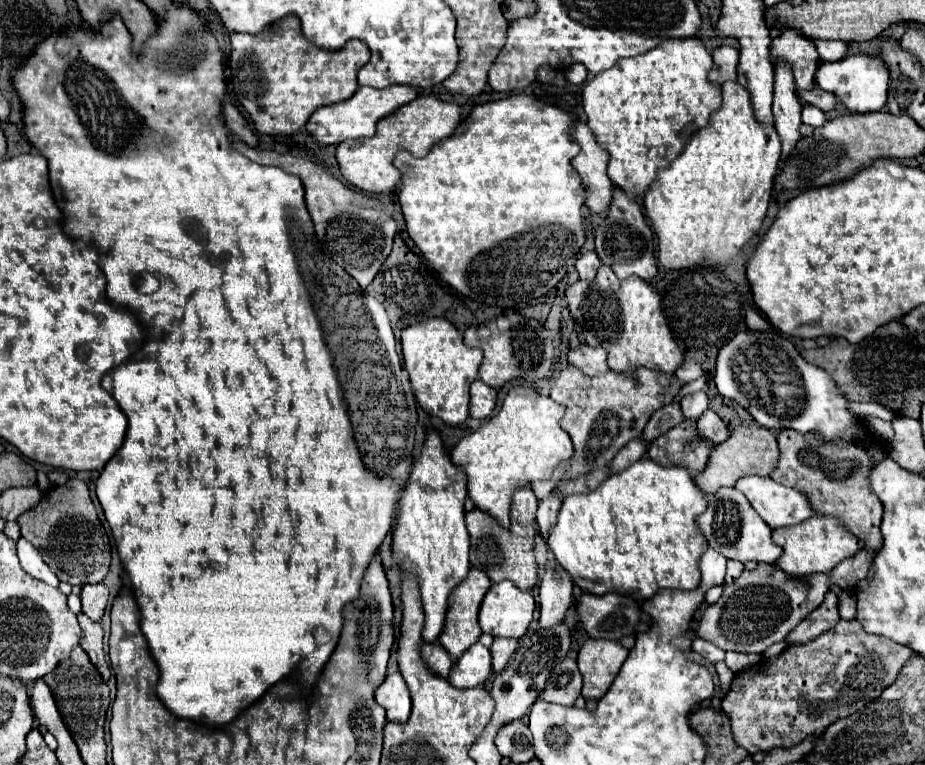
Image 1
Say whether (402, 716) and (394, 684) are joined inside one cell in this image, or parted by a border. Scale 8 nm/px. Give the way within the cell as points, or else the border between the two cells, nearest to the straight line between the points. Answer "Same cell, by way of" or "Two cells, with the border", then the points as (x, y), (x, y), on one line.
Same cell, by way of (398, 700)

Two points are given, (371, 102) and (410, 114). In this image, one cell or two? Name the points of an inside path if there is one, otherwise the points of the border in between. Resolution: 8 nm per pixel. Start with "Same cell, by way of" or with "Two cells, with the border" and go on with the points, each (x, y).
Two cells, with the border (336, 146), (346, 140), (364, 139), (374, 136), (378, 120), (397, 112), (398, 108), (409, 104), (412, 100), (419, 97)

